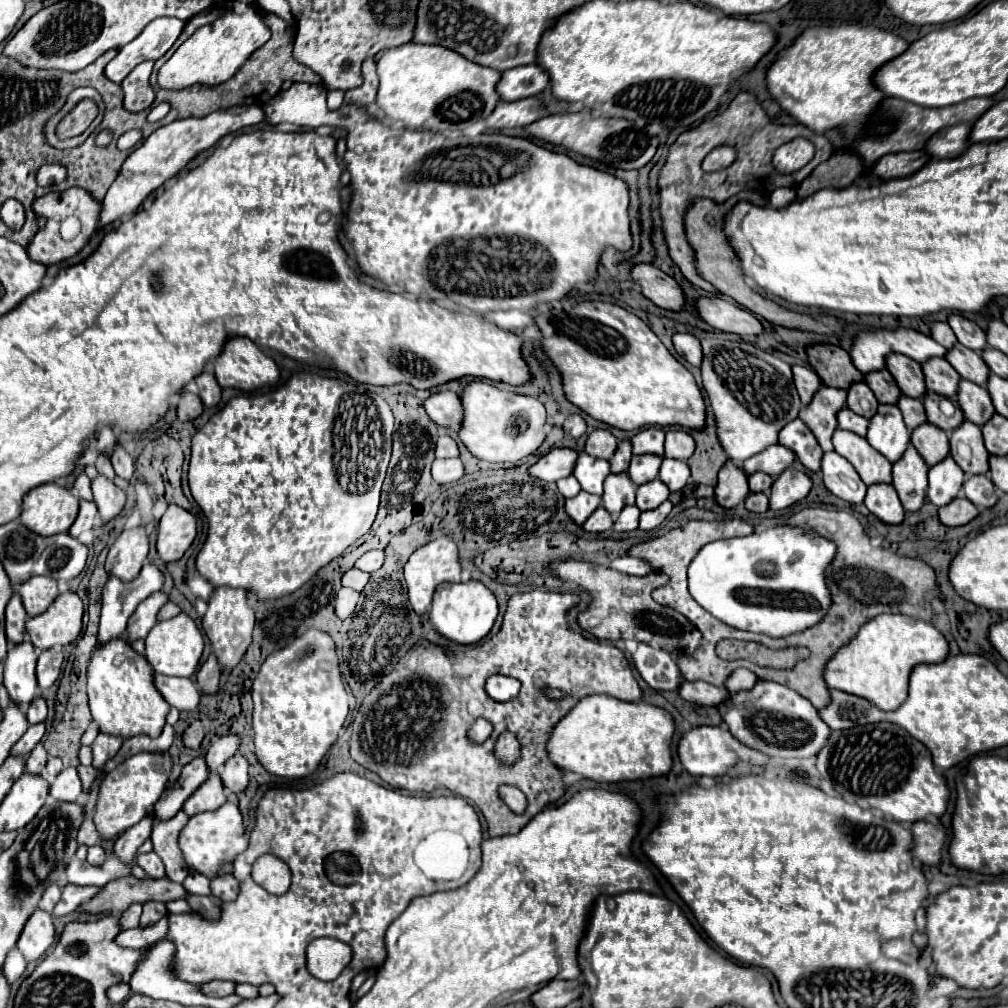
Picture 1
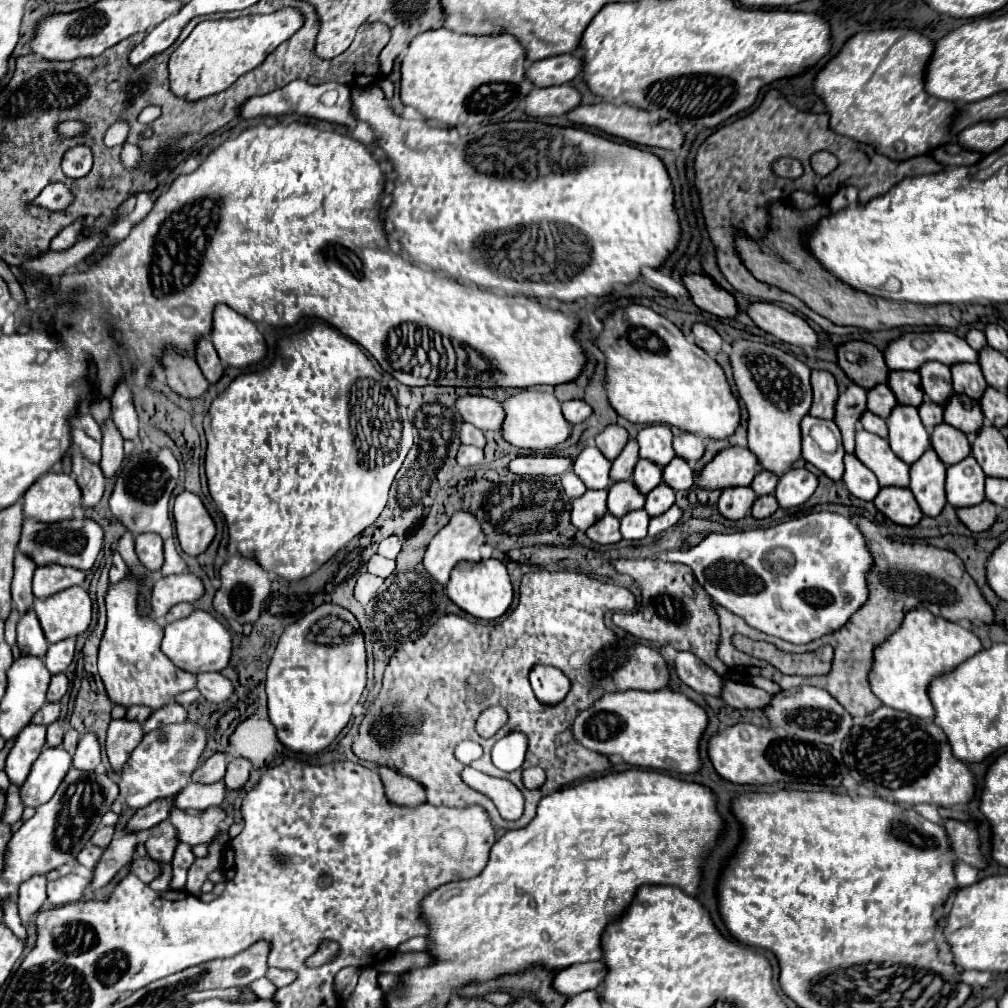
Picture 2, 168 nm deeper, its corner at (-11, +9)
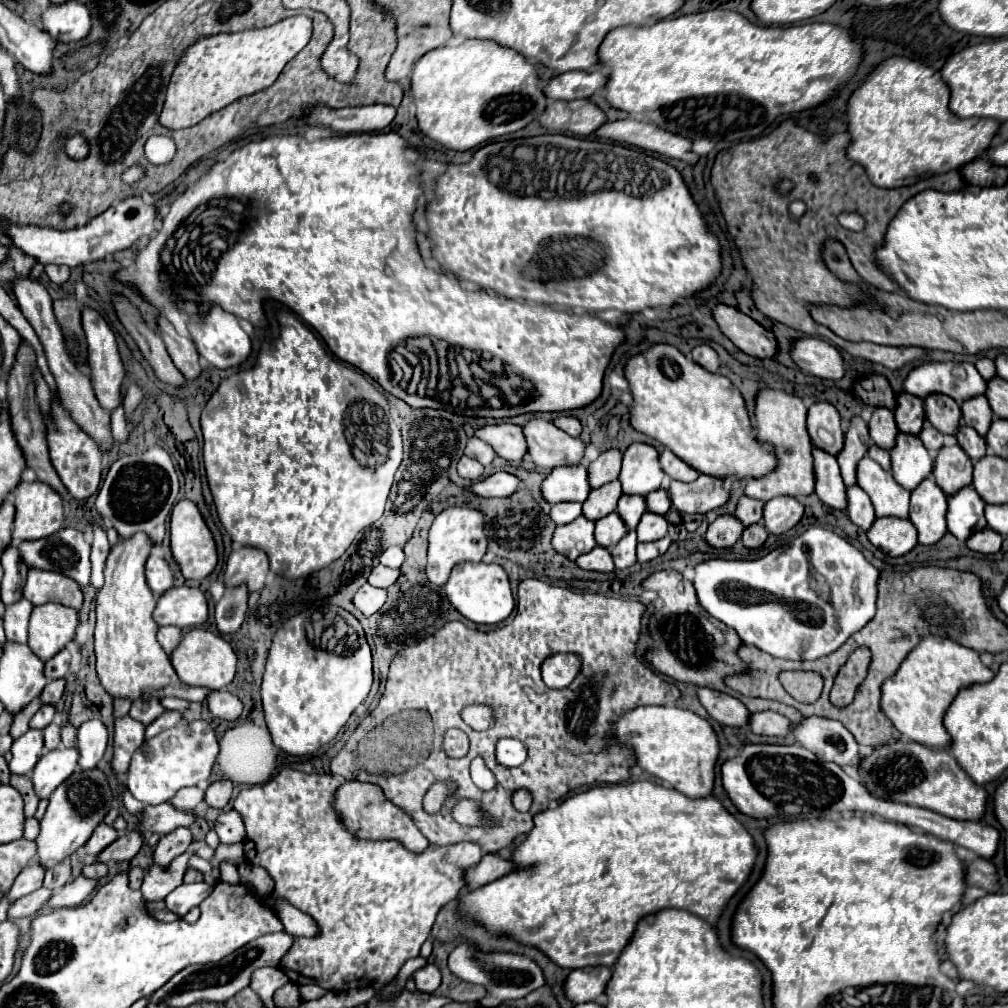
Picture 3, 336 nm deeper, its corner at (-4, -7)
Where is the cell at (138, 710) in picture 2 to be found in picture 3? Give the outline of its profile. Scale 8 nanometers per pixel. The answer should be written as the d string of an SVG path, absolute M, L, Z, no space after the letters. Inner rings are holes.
M149 700L147 704L133 704L129 710L129 716L141 724L151 724L153 720L157 720L163 714L163 706L159 700Z

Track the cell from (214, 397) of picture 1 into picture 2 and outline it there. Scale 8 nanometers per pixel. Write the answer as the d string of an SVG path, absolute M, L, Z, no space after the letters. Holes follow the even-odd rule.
M202 336L200 340L196 340L196 350L194 352L196 352L194 358L196 358L196 362L198 362L204 378L210 384L218 382L224 368L222 368L222 362L220 362L220 358L218 358L218 354L216 354L210 338L208 336Z

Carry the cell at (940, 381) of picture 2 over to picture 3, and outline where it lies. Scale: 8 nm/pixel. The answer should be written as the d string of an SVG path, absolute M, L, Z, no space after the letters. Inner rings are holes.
M929 394L925 396L925 416L927 420L943 434L955 434L961 420L961 408L951 396L945 394Z

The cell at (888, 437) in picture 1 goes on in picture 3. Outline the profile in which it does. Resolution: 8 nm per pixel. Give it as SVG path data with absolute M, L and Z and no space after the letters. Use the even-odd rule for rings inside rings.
M899 432L891 448L891 474L907 490L913 490L923 478L931 476L933 458L923 448L919 436Z

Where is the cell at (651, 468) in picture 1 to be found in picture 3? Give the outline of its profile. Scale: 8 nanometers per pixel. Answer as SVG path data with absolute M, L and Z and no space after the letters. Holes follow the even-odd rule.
M623 494L619 498L617 512L619 512L619 516L623 518L623 522L627 524L629 530L635 530L639 518L645 514L645 510L647 510L647 506L645 506L643 496L627 496L627 494Z

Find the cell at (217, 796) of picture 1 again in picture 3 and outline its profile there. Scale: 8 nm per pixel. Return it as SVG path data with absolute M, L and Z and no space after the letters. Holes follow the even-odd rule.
M157 804L155 808L145 808L143 814L143 824L139 824L139 830L143 834L169 834L181 826L189 828L193 822L197 820L197 816L193 812L183 812L177 810L175 806L167 804Z

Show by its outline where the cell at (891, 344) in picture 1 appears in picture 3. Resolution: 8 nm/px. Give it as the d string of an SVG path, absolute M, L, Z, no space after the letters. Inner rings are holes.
M925 362L907 374L903 388L921 398L931 392L941 392L951 396L955 402L963 402L971 396L983 394L987 382L969 362Z

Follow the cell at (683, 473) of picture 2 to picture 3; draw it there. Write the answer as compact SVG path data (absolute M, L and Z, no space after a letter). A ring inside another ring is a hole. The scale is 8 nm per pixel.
M659 488L659 490L651 492L651 494L647 494L645 500L647 500L647 510L649 512L667 514L669 508L671 508L671 496L669 496L669 492L665 488Z

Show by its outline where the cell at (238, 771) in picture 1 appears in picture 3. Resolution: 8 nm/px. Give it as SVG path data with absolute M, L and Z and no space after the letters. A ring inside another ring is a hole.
M217 780L217 782L209 784L209 788L205 792L205 802L213 808L225 808L231 800L231 794L233 794L233 782Z

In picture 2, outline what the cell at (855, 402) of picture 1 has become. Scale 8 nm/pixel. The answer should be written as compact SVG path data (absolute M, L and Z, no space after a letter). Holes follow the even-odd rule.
M878 384L876 388L868 390L868 410L874 412L876 416L886 420L896 404L898 404L896 396L886 384Z

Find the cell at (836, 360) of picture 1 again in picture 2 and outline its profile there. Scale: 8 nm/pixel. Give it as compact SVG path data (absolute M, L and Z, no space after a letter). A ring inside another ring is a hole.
M858 340L840 346L838 364L852 382L866 390L888 382L890 370L886 368L884 354L870 342Z

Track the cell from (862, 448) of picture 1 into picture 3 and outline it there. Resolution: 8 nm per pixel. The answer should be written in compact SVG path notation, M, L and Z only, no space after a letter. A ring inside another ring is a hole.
M869 456L857 464L857 484L869 494L877 516L907 518L909 512L909 490L899 486L891 472L883 470Z

